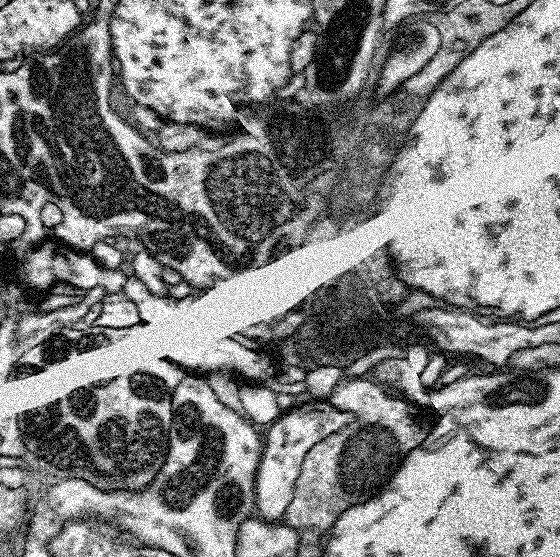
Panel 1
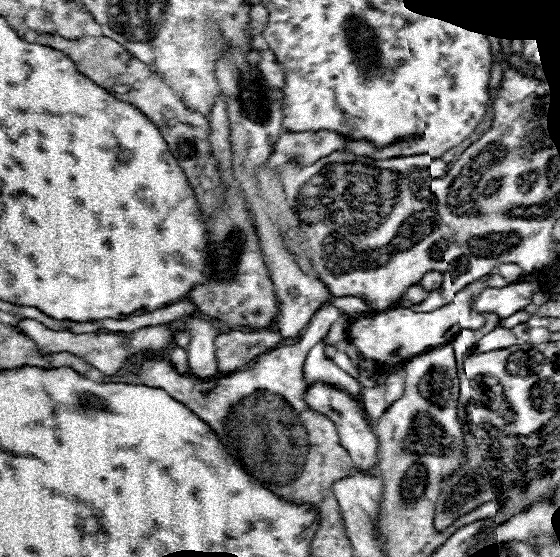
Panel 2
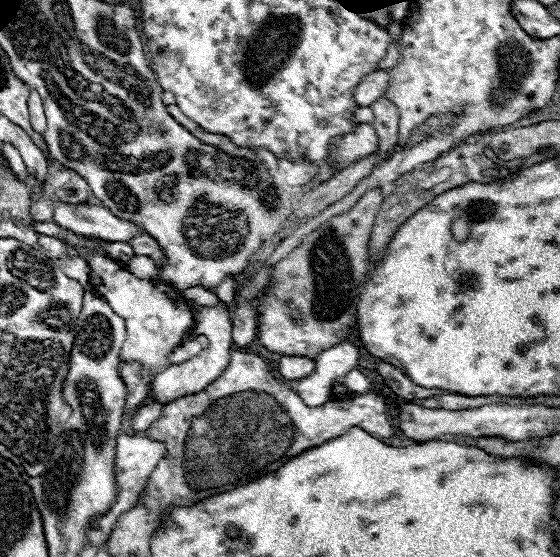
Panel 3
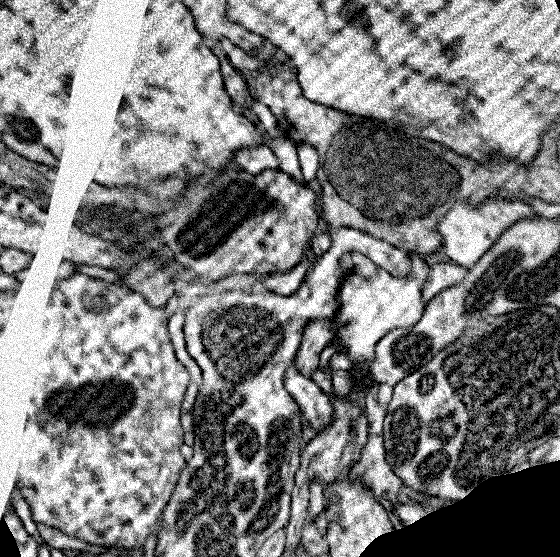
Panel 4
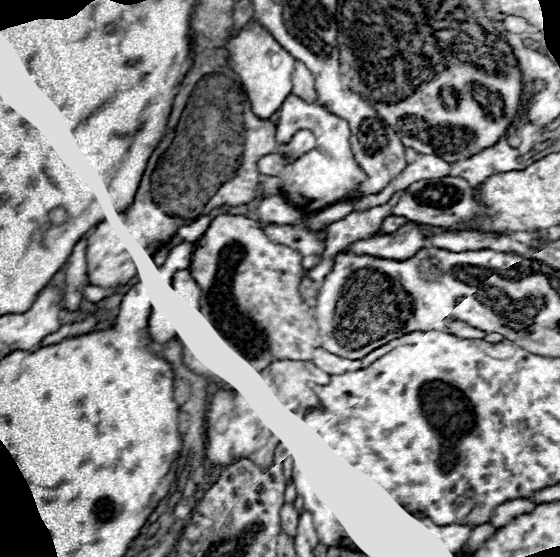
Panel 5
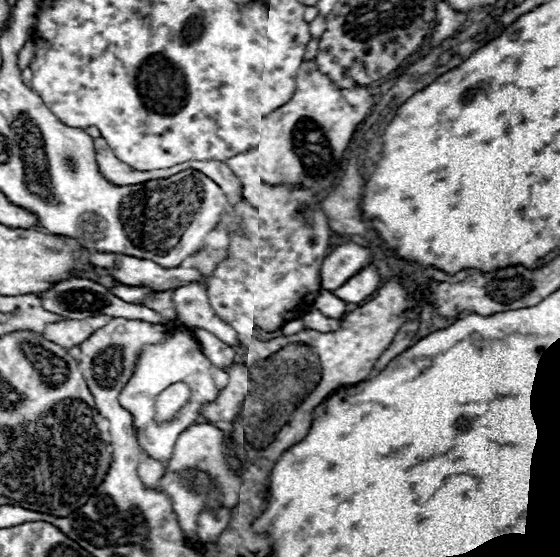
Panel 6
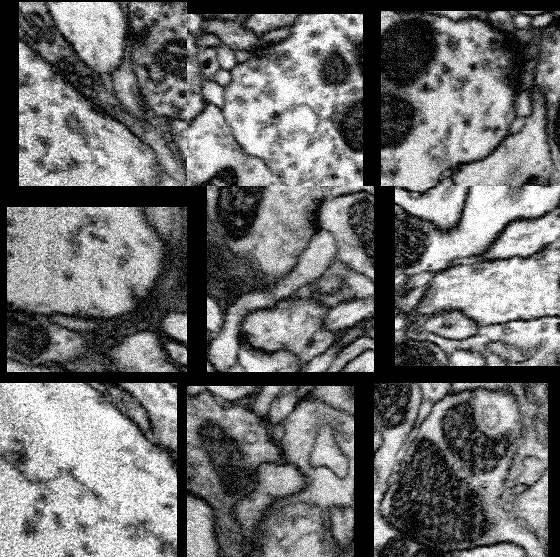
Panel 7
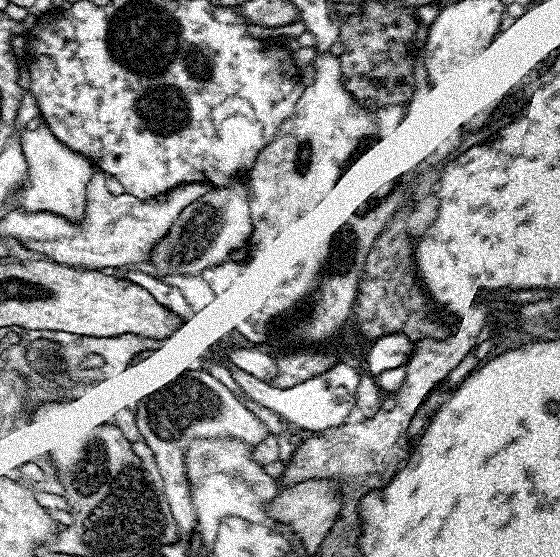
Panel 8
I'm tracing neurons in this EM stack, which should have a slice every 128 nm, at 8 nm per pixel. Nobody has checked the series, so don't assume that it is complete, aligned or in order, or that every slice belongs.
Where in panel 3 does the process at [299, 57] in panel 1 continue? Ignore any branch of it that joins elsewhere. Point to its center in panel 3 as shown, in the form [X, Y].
[373, 87]

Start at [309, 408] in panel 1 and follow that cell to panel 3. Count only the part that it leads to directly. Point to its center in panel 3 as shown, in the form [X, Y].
[146, 415]

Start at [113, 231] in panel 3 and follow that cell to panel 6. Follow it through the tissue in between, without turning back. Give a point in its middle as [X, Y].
[132, 272]

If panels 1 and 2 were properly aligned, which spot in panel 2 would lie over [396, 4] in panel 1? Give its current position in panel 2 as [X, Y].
[185, 39]

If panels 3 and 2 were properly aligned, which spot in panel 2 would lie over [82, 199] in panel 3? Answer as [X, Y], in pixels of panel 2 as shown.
[494, 285]

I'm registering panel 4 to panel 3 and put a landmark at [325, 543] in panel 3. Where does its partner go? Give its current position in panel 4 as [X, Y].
[415, 43]

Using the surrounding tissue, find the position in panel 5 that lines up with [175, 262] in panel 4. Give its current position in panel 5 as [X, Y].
[284, 369]

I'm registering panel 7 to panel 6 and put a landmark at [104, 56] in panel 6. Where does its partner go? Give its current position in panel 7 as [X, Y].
[442, 93]

